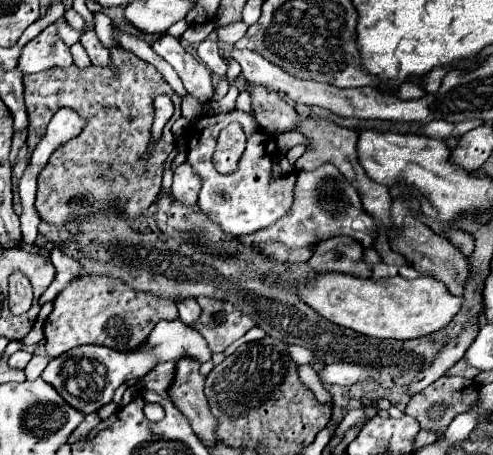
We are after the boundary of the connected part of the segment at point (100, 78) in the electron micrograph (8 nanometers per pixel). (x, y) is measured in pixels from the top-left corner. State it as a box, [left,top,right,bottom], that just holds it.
[23,49,181,225]

